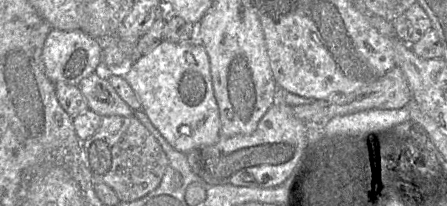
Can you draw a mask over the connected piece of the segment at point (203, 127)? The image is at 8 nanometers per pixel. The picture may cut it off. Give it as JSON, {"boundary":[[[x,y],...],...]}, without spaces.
{"boundary":[[[163,40],[130,67],[123,68],[122,76],[140,101],[141,109],[176,150],[188,153],[213,145],[221,138],[219,108],[214,96],[209,56],[203,44]]]}

